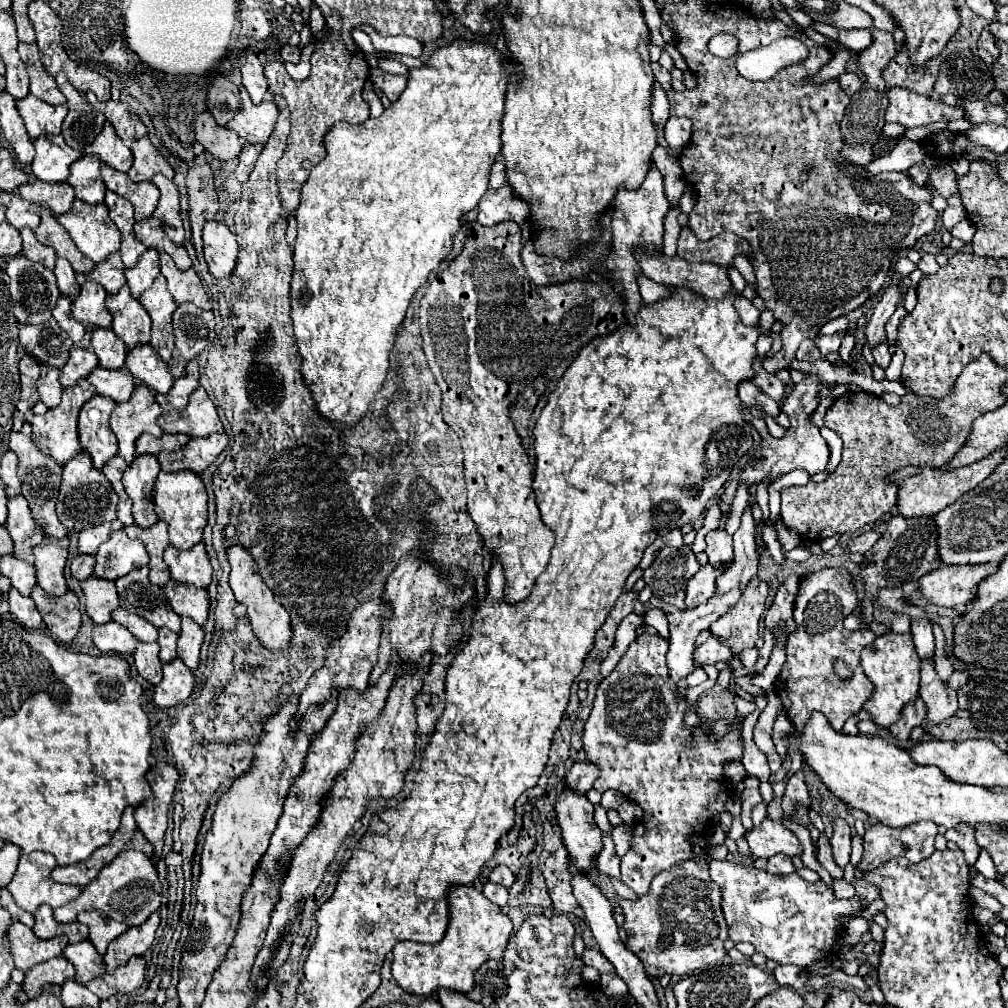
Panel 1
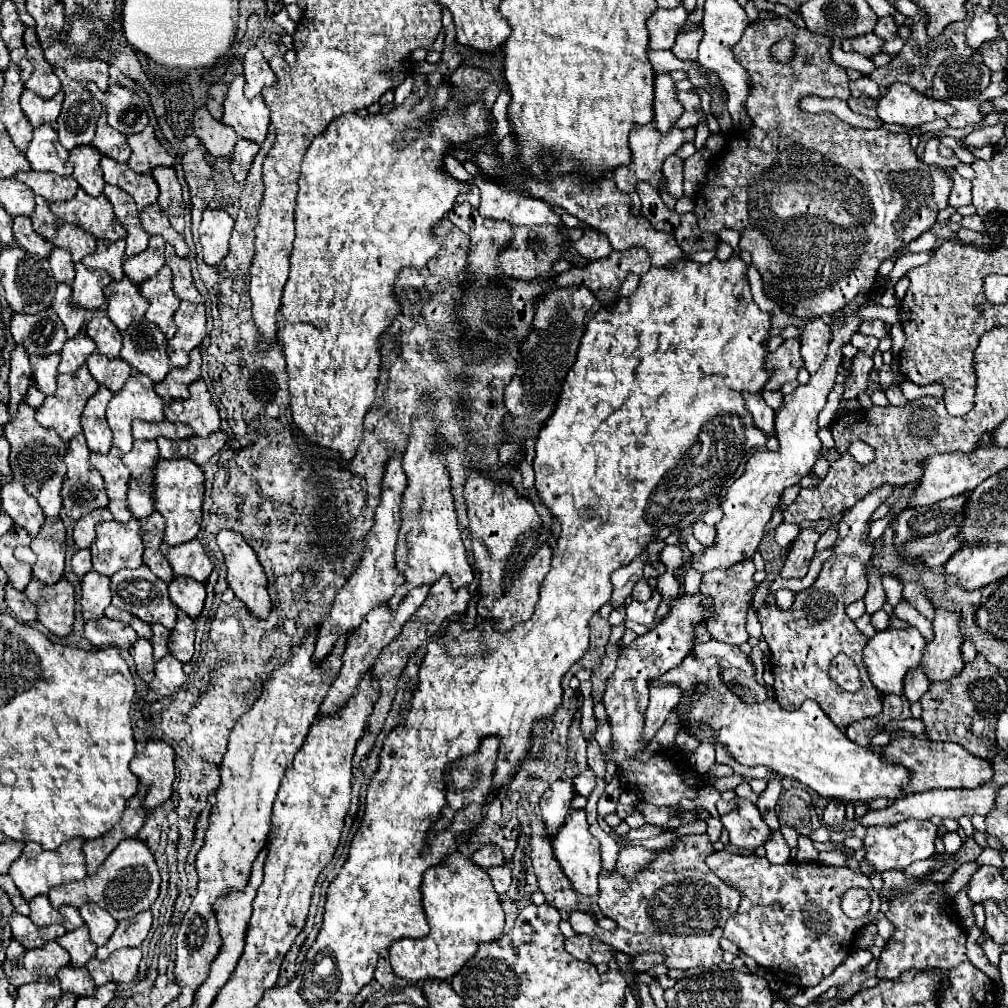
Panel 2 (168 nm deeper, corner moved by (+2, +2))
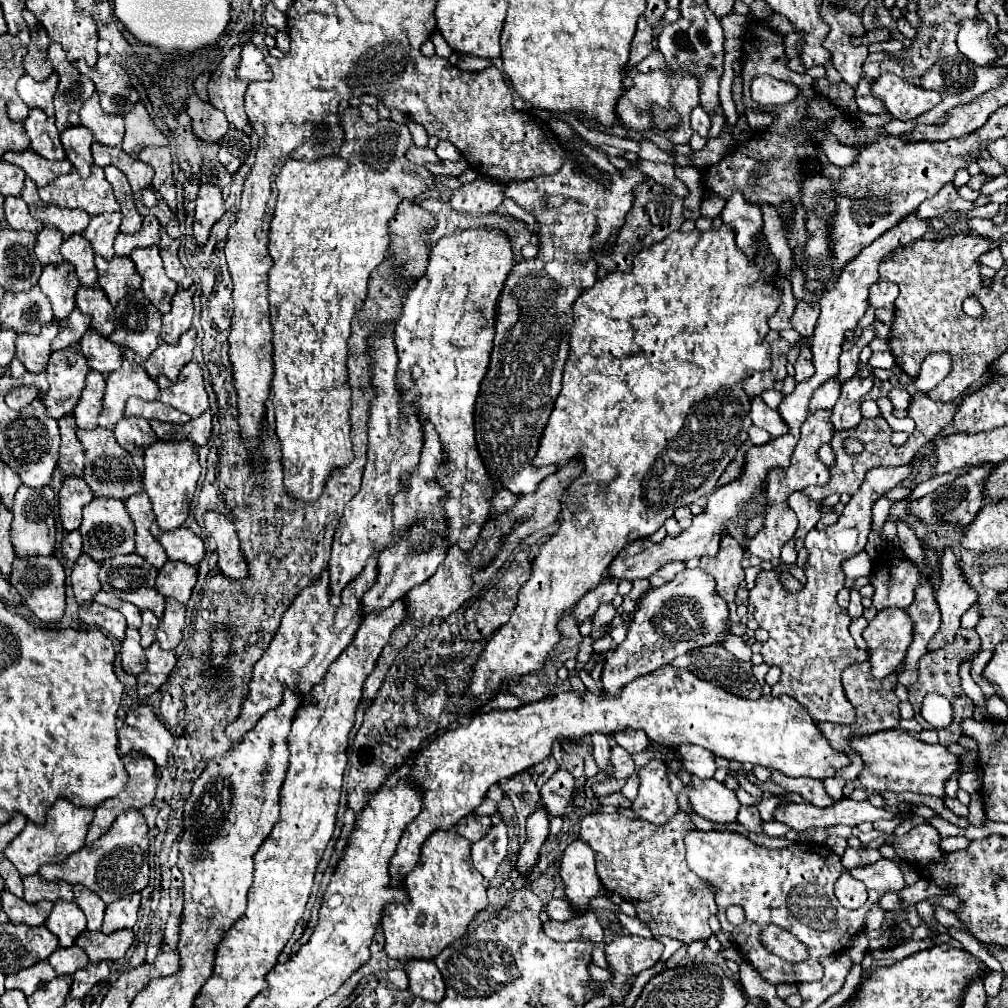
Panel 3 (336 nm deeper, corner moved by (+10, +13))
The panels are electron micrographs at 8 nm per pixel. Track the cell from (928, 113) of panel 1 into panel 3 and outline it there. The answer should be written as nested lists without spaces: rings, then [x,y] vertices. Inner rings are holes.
[[[886,73],[872,83],[872,95],[884,103],[894,119],[914,119],[942,101],[936,91],[916,87],[898,75]]]

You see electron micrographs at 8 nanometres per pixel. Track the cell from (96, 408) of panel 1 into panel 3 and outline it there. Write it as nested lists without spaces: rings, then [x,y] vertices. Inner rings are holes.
[[[98,371],[88,373],[82,397],[74,407],[74,419],[80,429],[90,431],[98,427],[98,415],[102,411],[102,397],[104,397],[104,383],[106,379],[102,373]]]

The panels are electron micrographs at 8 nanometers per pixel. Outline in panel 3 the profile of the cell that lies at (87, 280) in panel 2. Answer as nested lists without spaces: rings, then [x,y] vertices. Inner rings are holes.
[[[72,235],[62,243],[62,257],[74,265],[76,277],[82,287],[96,285],[96,267],[94,267],[94,251],[90,243],[82,235]]]

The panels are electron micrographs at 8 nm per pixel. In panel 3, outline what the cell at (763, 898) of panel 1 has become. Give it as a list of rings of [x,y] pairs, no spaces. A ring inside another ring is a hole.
[[[714,829],[708,833],[692,831],[686,835],[684,843],[688,867],[704,881],[716,885],[716,917],[722,929],[734,933],[742,957],[772,985],[822,979],[824,967],[820,959],[846,951],[848,941],[864,927],[872,903],[876,903],[886,891],[900,891],[906,885],[898,863],[880,859],[874,865],[868,865],[868,905],[858,911],[848,911],[836,901],[832,891],[834,883],[846,869],[840,855],[826,845],[794,843],[788,849],[766,849],[752,843],[748,837],[726,829]],[[730,905],[742,905],[746,911],[746,921],[740,927],[732,927],[724,915]],[[764,925],[778,925],[788,933],[794,933],[796,939],[806,945],[808,959],[804,959],[804,963],[788,963],[768,951],[764,943],[760,943],[760,931],[764,931]]]

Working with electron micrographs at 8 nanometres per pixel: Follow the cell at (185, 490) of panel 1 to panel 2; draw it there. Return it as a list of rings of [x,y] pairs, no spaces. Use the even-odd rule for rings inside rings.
[[[188,458],[158,460],[154,472],[154,508],[164,516],[166,544],[178,546],[196,538],[202,522],[202,500],[204,500],[204,472],[200,470],[200,466],[196,466]]]

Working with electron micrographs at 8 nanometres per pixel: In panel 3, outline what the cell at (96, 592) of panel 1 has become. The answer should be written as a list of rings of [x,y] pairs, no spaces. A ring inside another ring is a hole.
[[[80,555],[74,569],[72,569],[72,589],[76,595],[76,601],[80,605],[92,601],[96,593],[100,591],[100,581],[98,581],[98,571],[100,563],[90,559],[88,555]]]

